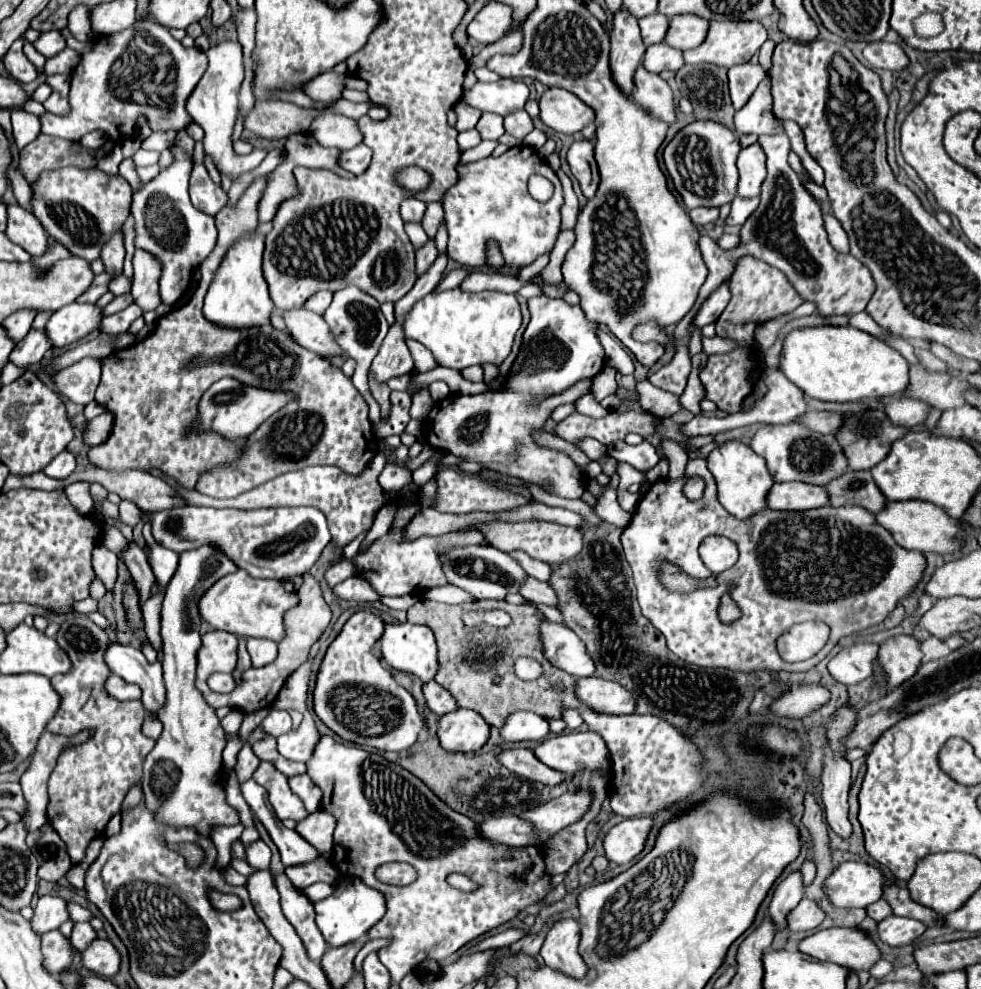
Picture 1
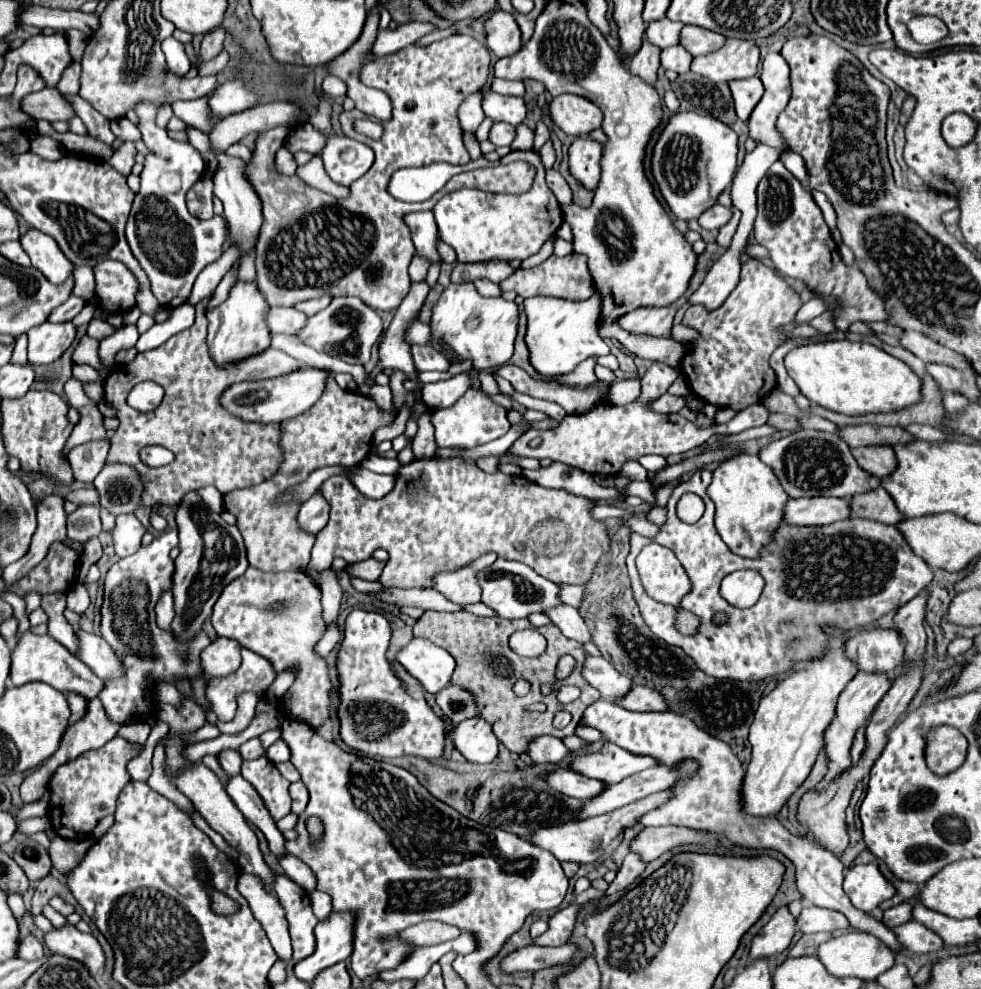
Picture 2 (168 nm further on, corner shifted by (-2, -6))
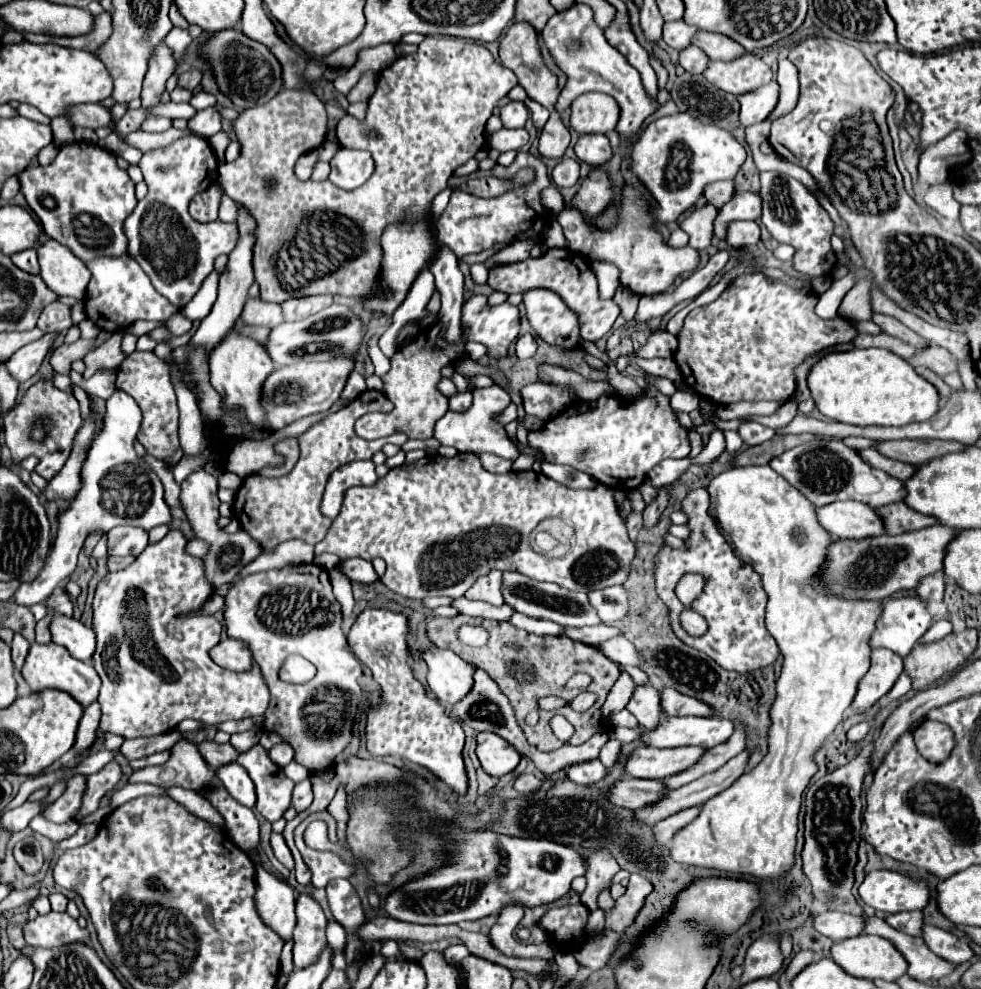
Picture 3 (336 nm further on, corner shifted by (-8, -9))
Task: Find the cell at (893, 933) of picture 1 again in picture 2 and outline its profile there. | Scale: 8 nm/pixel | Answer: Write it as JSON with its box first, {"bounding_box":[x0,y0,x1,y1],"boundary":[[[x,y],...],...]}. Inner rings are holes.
{"bounding_box":[893,921,943,953],"boundary":[[[917,921],[899,925],[893,931],[895,931],[899,943],[911,953],[931,953],[931,951],[943,949],[943,939],[939,939],[939,935],[935,935],[935,931],[927,929],[925,925],[919,925]]]}

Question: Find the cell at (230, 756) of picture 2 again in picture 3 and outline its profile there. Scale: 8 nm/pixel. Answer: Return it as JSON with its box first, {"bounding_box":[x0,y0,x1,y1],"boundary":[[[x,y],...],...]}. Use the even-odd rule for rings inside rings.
{"bounding_box":[199,742,239,770],"boundary":[[[203,742],[203,744],[199,744],[199,752],[201,752],[201,756],[205,758],[205,762],[207,762],[213,770],[235,762],[237,756],[239,756],[237,750],[233,750],[233,746],[229,746],[229,742],[227,742],[227,744]],[[225,762],[227,762],[227,764],[225,764]]]}

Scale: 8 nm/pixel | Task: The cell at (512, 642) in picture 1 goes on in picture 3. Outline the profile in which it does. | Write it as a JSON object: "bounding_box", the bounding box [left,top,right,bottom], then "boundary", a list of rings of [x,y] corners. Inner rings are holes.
{"bounding_box":[427,616,619,752],"boundary":[[[433,616],[427,622],[427,638],[437,646],[437,648],[449,648],[453,650],[457,656],[461,656],[465,662],[469,662],[475,668],[485,670],[495,682],[497,686],[503,690],[503,694],[509,698],[511,708],[515,710],[515,718],[517,724],[521,726],[521,730],[525,732],[525,738],[531,746],[535,746],[541,752],[553,752],[557,748],[561,748],[565,742],[559,740],[551,728],[549,728],[549,718],[553,714],[561,714],[565,716],[573,728],[575,734],[569,738],[569,744],[583,744],[591,734],[595,734],[597,730],[611,730],[609,722],[601,720],[599,708],[601,702],[605,702],[605,696],[609,694],[613,682],[619,678],[619,668],[615,662],[611,662],[609,658],[605,658],[599,650],[595,650],[589,644],[565,638],[565,636],[537,636],[531,634],[527,630],[519,630],[515,626],[511,626],[509,622],[499,622],[499,620],[481,620],[481,618],[471,618],[471,616],[453,616],[453,618],[439,618]],[[463,624],[473,624],[473,626],[481,626],[489,632],[489,640],[483,648],[471,648],[467,644],[463,644],[457,638],[457,630]],[[575,672],[585,672],[591,676],[591,692],[597,692],[597,702],[587,710],[587,712],[575,712],[569,704],[571,700],[579,694],[579,690],[563,690],[565,682],[575,674]],[[541,696],[559,696],[563,700],[567,700],[567,706],[561,706],[553,712],[545,712],[541,710],[541,718],[535,726],[525,726],[525,716],[531,710],[537,710],[537,700]]]}

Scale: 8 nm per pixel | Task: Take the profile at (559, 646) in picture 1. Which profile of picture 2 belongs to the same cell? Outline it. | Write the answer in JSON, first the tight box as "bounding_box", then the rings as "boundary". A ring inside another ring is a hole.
{"bounding_box":[583,657,633,703],"boundary":[[[587,657],[583,675],[593,687],[597,687],[601,691],[601,697],[611,703],[617,703],[619,699],[623,699],[623,695],[627,691],[631,691],[631,687],[633,687],[633,681],[627,679],[625,675],[621,675],[603,657]]]}

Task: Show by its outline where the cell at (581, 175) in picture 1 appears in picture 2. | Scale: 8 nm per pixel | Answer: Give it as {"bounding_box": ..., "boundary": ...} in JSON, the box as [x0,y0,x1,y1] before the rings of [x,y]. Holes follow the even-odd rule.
{"bounding_box":[569,137,603,189],"boundary":[[[577,137],[569,147],[569,169],[571,175],[587,189],[595,189],[599,183],[599,161],[603,157],[603,145],[595,139]]]}

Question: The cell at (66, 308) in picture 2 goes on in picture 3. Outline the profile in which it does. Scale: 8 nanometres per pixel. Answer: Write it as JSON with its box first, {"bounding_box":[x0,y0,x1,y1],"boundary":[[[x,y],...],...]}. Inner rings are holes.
{"bounding_box":[37,302,73,334],"boundary":[[[63,302],[49,304],[37,322],[37,328],[43,332],[61,332],[65,334],[73,326],[71,320],[71,306],[65,306]]]}

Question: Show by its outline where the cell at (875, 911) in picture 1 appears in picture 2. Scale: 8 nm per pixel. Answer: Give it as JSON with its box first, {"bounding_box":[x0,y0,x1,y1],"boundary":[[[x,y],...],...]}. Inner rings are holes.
{"bounding_box":[883,903,913,929],"boundary":[[[901,903],[901,905],[897,905],[897,907],[891,907],[891,909],[887,909],[885,915],[883,915],[883,923],[885,923],[889,929],[893,929],[895,925],[899,927],[899,925],[903,925],[903,923],[907,923],[907,921],[913,919],[913,917],[911,917],[911,911],[913,911],[913,905],[911,905],[911,903]]]}

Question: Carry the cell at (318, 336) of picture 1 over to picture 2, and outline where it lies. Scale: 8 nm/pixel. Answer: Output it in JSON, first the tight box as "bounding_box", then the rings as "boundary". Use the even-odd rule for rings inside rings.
{"bounding_box":[267,307,307,335],"boundary":[[[269,307],[267,311],[267,327],[271,333],[295,335],[295,331],[305,325],[305,319],[307,315],[293,307]]]}

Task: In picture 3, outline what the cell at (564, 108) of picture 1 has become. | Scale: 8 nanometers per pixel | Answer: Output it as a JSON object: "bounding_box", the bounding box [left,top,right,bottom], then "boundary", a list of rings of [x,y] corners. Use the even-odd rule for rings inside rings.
{"bounding_box":[571,92,619,134],"boundary":[[[587,92],[571,104],[571,128],[579,134],[605,134],[617,126],[617,120],[619,106],[607,94]]]}

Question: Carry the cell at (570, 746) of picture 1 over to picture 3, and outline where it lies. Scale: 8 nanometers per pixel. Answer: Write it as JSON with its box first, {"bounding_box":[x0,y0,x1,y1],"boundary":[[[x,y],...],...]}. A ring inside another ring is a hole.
{"bounding_box":[625,748,703,778],"boundary":[[[635,748],[625,762],[625,774],[633,778],[667,778],[669,774],[677,774],[697,762],[703,754],[703,748]]]}

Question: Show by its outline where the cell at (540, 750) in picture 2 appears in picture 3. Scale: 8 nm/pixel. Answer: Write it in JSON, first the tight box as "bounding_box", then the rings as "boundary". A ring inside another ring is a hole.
{"bounding_box":[565,758,607,784],"boundary":[[[593,758],[589,762],[579,762],[579,764],[571,764],[569,768],[565,768],[565,774],[569,780],[577,782],[577,784],[593,784],[597,780],[601,780],[607,770],[605,766],[599,762],[599,758]]]}

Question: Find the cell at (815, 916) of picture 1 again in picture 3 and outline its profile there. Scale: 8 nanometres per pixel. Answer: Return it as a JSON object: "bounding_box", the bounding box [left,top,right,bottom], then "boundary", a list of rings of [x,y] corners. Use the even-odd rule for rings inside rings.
{"bounding_box":[813,910,865,940],"boundary":[[[837,910],[821,912],[813,920],[815,930],[831,940],[845,940],[849,936],[859,936],[863,932],[863,924],[865,924],[863,916],[853,916]]]}

